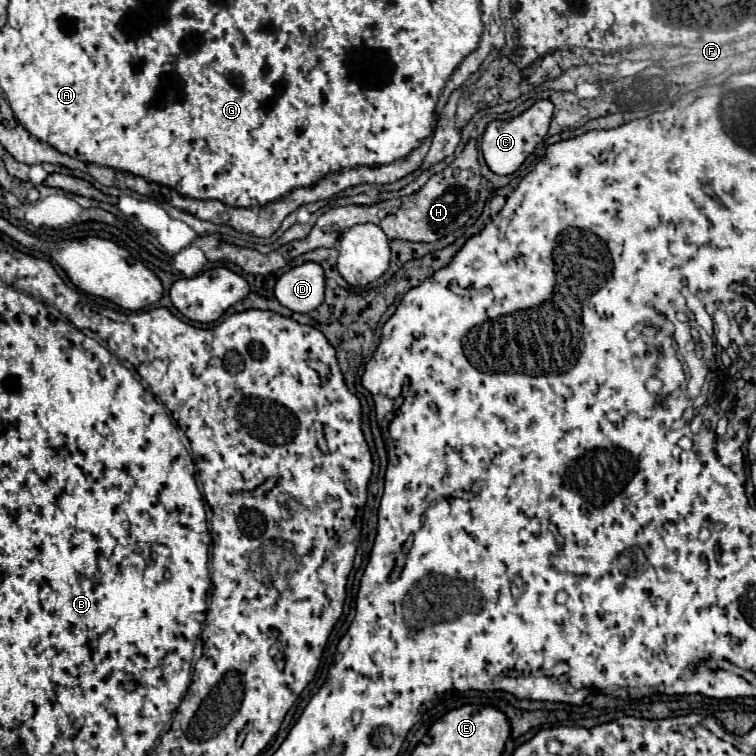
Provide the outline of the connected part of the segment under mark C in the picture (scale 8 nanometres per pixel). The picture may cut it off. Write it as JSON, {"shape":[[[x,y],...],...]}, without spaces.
{"shape":[[[537,100],[529,110],[515,116],[513,120],[493,120],[491,124],[487,124],[487,130],[481,140],[481,152],[489,170],[499,176],[513,174],[535,150],[535,146],[545,138],[551,116],[553,116],[553,104],[549,100]]]}

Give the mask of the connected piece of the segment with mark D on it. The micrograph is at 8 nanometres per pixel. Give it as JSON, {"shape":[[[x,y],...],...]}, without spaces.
{"shape":[[[305,262],[301,266],[285,272],[275,284],[275,298],[291,312],[307,314],[323,302],[325,274],[315,262]]]}

